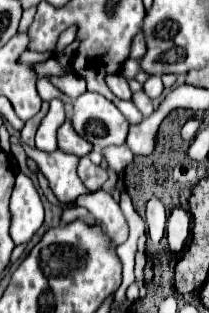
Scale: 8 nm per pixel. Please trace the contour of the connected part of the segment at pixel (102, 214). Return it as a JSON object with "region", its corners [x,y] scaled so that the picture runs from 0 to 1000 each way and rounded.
{"region":[[[478,604],[478,610],[450,610],[450,617],[383,623],[364,636],[364,655],[421,668],[507,725],[507,744],[526,751],[526,764],[555,783],[574,783],[612,764],[612,712],[584,687],[565,642],[536,629],[536,617]]]}

